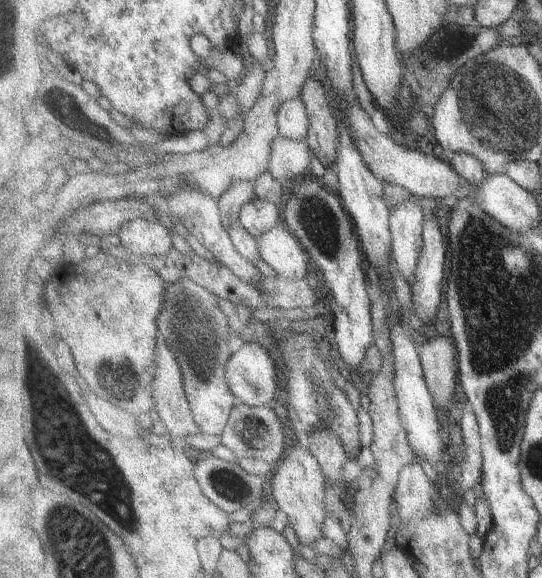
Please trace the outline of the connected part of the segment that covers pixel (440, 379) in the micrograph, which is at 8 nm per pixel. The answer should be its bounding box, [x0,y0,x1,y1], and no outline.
[419,336,460,410]

